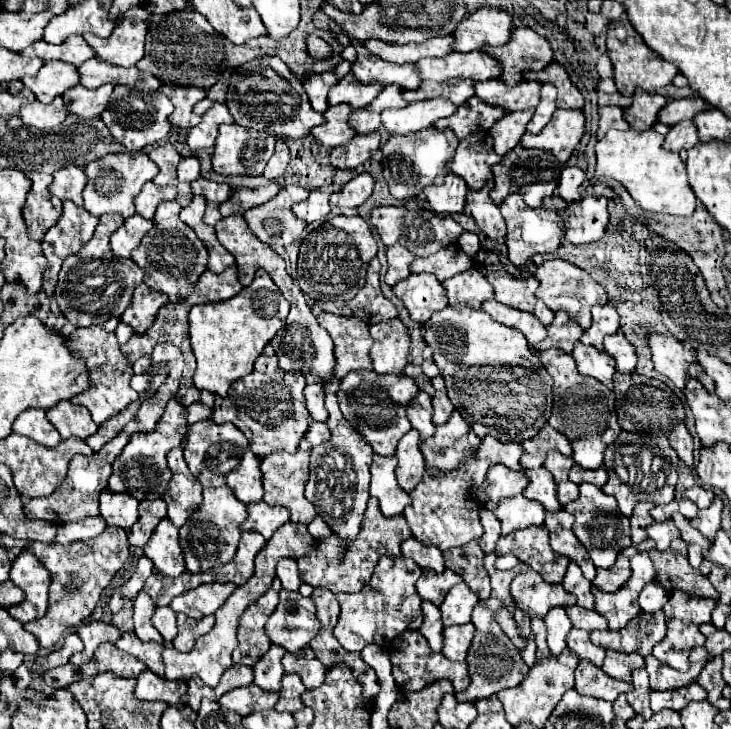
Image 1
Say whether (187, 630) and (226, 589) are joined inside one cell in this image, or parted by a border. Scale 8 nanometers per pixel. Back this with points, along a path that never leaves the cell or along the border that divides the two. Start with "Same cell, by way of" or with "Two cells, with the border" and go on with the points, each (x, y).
Two cells, with the border (177, 613), (187, 614), (188, 616), (190, 616), (190, 618), (195, 618), (196, 620), (201, 620), (206, 616), (214, 615)

